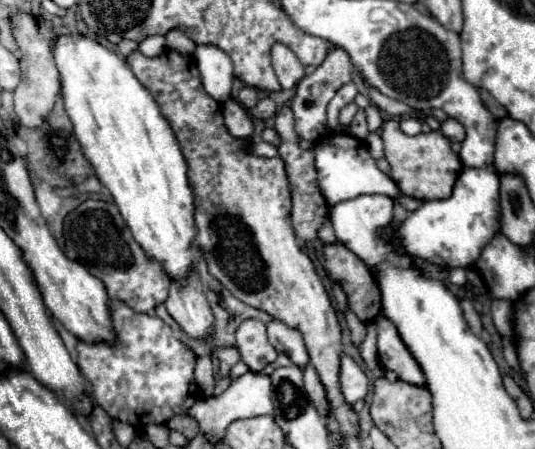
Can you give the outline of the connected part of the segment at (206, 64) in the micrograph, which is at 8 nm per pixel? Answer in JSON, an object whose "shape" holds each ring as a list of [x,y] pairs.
{"shape":[[[197,45],[195,61],[201,71],[201,81],[205,91],[219,103],[227,101],[233,85],[231,57],[215,45]]]}

